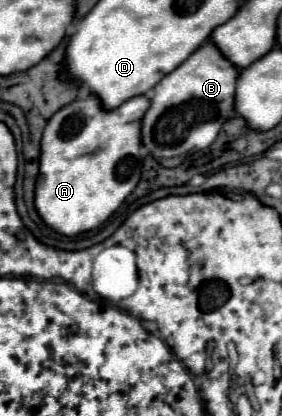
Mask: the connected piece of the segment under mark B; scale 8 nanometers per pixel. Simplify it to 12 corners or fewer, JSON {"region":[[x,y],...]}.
{"region":[[203,43],[143,117],[155,159],[209,147],[241,69]]}

